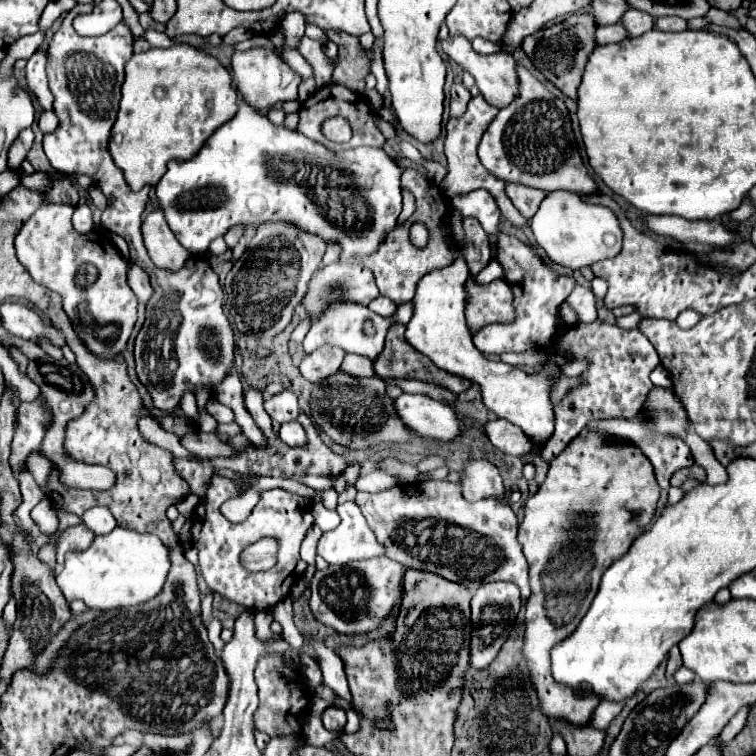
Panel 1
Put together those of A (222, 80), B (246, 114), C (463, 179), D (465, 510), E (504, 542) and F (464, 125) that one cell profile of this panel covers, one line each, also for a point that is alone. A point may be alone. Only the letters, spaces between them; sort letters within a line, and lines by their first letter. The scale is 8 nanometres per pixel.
A
B
C F
D E

